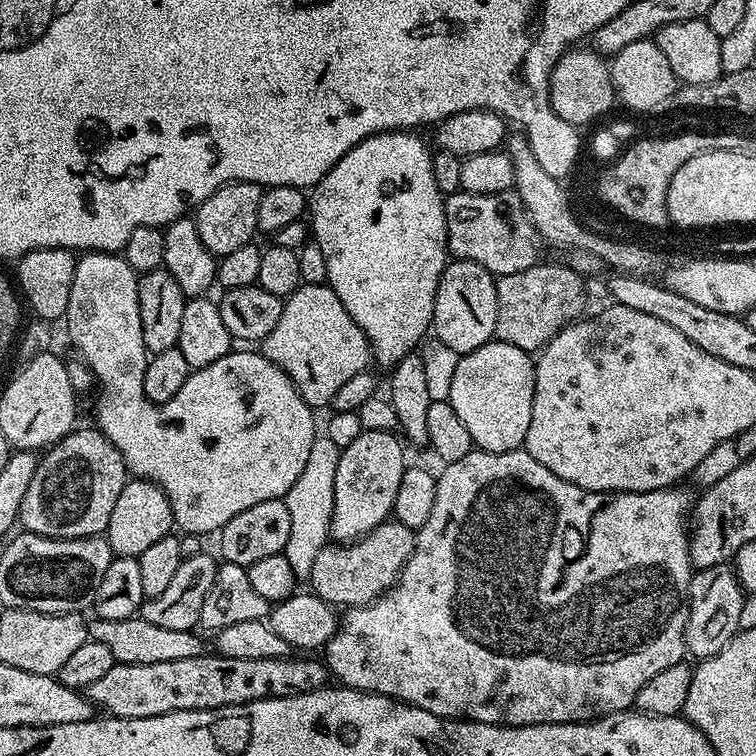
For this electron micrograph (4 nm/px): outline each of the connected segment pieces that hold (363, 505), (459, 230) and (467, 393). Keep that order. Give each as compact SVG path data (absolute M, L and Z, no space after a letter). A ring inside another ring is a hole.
M364 432L350 446L342 449L338 471L334 474L334 514L331 539L351 542L374 530L392 516L398 482L406 467L404 448L399 435L392 432ZM400 440L401 444L400 445ZM404 447L404 448L403 448Z
M515 191L498 194L454 192L444 196L444 213L449 257L474 262L496 278L518 274L541 259L540 233L533 228L528 212Z
M495 338L487 344L478 346L478 350L461 355L454 370L454 382L450 382L448 403L454 406L458 418L462 418L466 430L470 430L473 445L482 452L514 452L523 445L526 430L530 430L530 414L534 410L534 382L536 365L529 353L518 346L510 346Z

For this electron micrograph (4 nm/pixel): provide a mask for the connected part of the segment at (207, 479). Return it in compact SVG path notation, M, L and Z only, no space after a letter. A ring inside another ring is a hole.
M114 252L83 253L76 262L74 286L70 286L70 302L66 313L68 336L72 339L73 346L76 347L75 355L83 360L92 371L95 383L98 385L98 392L100 388L100 397L96 400L95 427L103 436L111 439L113 446L122 454L122 458L126 461L126 467L133 477L154 482L164 491L170 502L175 527L180 528L181 533L192 533L204 538L208 536L207 532L219 533L220 529L226 526L226 522L230 522L230 518L234 518L234 514L242 514L242 510L250 510L250 506L258 506L258 502L281 499L288 493L290 486L294 486L294 482L298 482L298 474L302 474L302 469L306 466L310 454L310 446L314 446L318 435L316 420L312 417L315 416L314 409L304 401L302 394L298 394L292 379L278 366L274 366L274 362L267 360L263 351L260 350L256 350L256 352L239 352L239 350L228 352L222 358L218 358L218 362L210 362L210 366L197 368L188 375L186 386L182 386L182 390L178 390L178 394L174 394L174 398L170 398L170 402L162 402L161 404L150 402L146 398L144 375L140 372L140 347L144 344L142 342L142 322L132 322L132 280L137 275L138 273L133 269L124 272L123 255Z

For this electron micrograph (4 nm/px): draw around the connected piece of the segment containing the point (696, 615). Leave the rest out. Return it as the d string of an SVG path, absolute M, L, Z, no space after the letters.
M728 564L693 571L688 594L685 649L691 655L693 652L696 658L718 654L718 650L722 650L722 646L734 639L742 628L740 619L744 616L746 593L736 580L736 573Z

